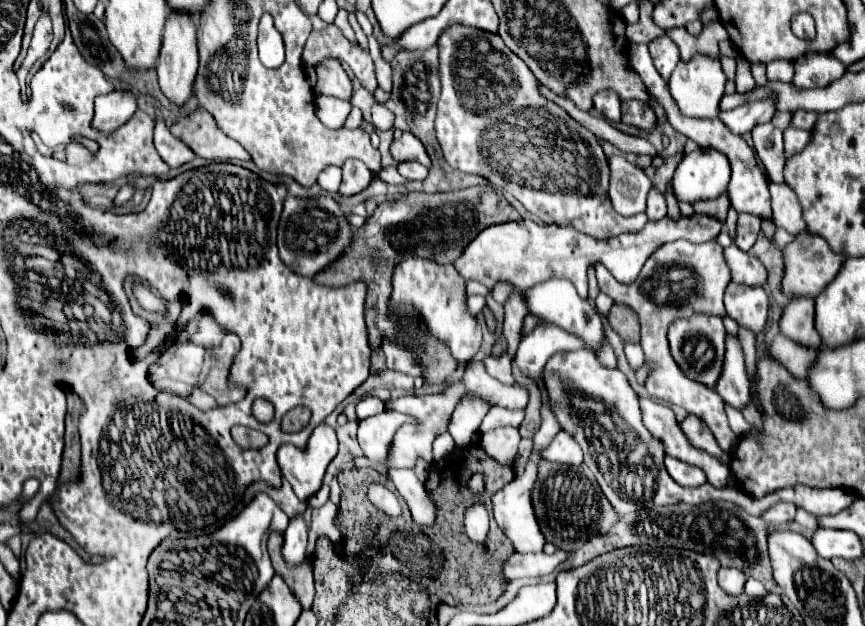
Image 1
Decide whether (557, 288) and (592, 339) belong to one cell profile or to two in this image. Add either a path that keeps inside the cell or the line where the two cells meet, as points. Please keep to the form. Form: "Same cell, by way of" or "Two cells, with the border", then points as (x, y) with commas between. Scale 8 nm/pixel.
Same cell, by way of (580, 324), (590, 337)

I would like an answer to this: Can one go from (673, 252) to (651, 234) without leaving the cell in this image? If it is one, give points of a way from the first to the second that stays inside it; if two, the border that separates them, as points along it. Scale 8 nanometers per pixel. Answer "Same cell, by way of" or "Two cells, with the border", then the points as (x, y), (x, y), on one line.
Two cells, with the border (627, 285), (634, 283), (639, 277), (645, 262), (661, 244), (679, 240), (686, 240), (693, 244), (702, 244), (716, 240)

